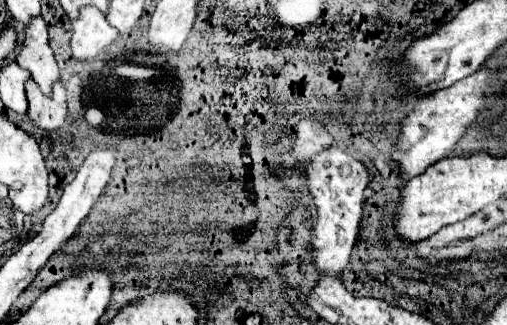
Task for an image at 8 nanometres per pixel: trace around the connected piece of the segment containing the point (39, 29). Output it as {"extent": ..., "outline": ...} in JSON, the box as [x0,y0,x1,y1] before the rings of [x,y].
{"extent":[17,17,61,97],"outline":[[[35,17],[35,21],[31,21],[25,31],[27,37],[17,55],[17,63],[23,69],[31,71],[33,81],[41,87],[47,97],[51,97],[53,85],[61,81],[61,71],[47,41],[47,25],[41,17]]]}

